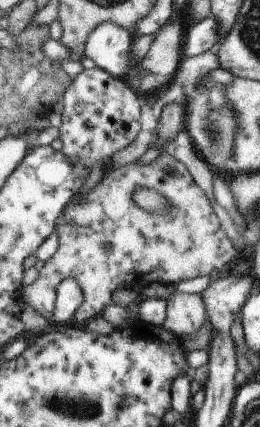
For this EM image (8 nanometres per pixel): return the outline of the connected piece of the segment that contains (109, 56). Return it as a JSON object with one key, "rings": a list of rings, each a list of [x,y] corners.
{"rings":[[[102,22],[86,42],[86,57],[114,77],[127,80],[139,69],[132,54],[133,34],[116,22]]]}

